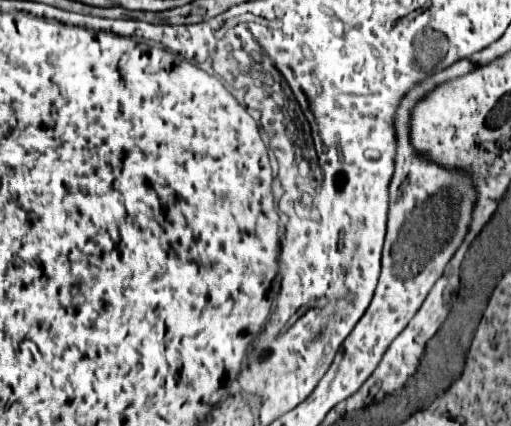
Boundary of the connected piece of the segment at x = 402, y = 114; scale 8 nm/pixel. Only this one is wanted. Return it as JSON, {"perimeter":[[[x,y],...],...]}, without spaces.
{"perimeter":[[[407,90],[403,106],[395,110],[393,124],[397,134],[397,152],[395,172],[389,184],[389,220],[381,258],[379,284],[371,300],[371,306],[367,308],[367,314],[363,314],[363,318],[357,322],[355,330],[345,340],[345,348],[335,356],[331,368],[327,370],[333,372],[333,380],[351,380],[351,388],[361,388],[361,384],[371,376],[371,372],[379,364],[391,340],[395,340],[397,334],[415,316],[433,284],[441,278],[447,262],[463,242],[471,222],[475,202],[475,188],[471,178],[455,176],[453,172],[437,166],[435,162],[419,158],[411,150],[411,144],[407,140],[409,114],[417,100],[421,100],[425,94],[429,94],[429,90]]]}

